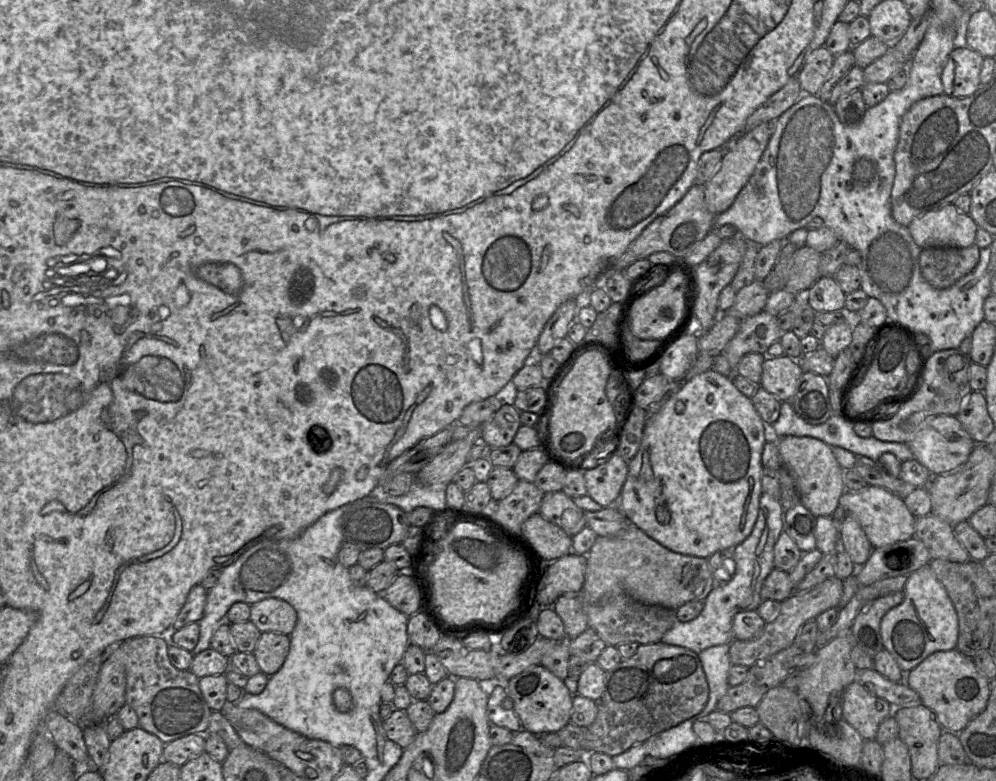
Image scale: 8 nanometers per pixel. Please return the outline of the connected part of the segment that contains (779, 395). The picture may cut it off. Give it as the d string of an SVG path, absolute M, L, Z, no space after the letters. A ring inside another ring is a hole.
M786 355L766 357L762 366L760 386L781 402L795 394L804 368L797 359Z

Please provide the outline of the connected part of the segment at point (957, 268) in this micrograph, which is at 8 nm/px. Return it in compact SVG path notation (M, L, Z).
M974 243L969 247L928 247L919 255L923 278L936 289L952 286L970 273L977 265L980 248Z

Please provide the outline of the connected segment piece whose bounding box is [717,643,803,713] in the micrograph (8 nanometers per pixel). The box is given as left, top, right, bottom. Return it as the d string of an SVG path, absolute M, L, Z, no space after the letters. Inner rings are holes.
M794 643L749 667L746 679L737 686L731 686L718 701L717 710L732 713L742 707L754 707L770 689L781 685L792 670L792 659L802 653Z

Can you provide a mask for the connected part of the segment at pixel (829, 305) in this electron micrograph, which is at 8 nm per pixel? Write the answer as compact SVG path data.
M821 276L805 293L815 312L844 311L845 296L833 276Z

